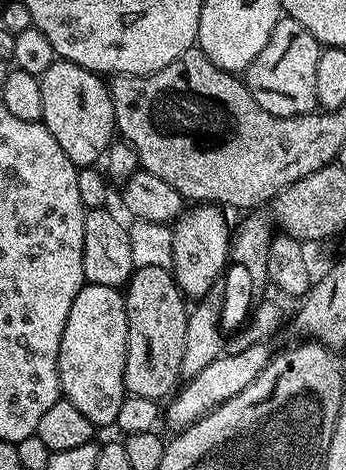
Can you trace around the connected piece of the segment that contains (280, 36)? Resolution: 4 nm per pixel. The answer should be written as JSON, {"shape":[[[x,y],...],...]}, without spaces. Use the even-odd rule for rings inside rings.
{"shape":[[[282,17],[275,25],[267,45],[263,45],[263,53],[259,53],[248,71],[244,72],[243,82],[255,101],[259,101],[259,105],[275,117],[312,115],[319,107],[315,71],[322,50],[323,44],[310,31],[303,29],[299,21]]]}

